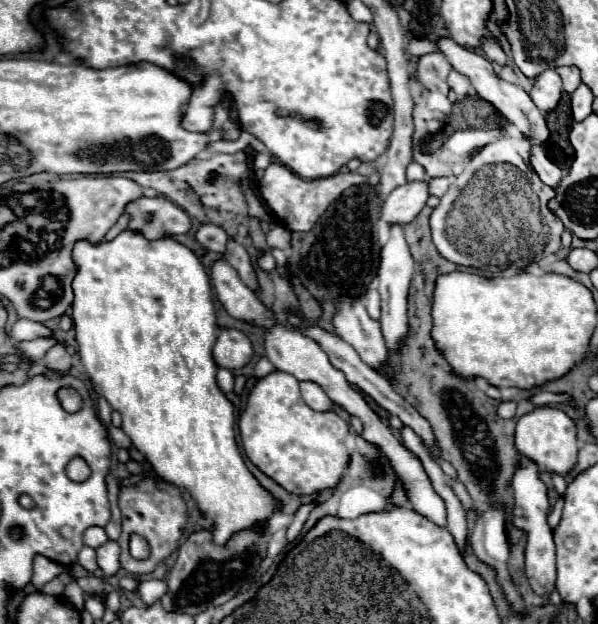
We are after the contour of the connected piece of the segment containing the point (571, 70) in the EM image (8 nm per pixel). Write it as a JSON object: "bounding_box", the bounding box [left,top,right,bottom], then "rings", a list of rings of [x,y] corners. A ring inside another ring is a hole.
{"bounding_box":[555,66,581,92],"rings":[[[557,66],[555,72],[563,78],[565,92],[573,92],[581,84],[581,74],[577,66]]]}

